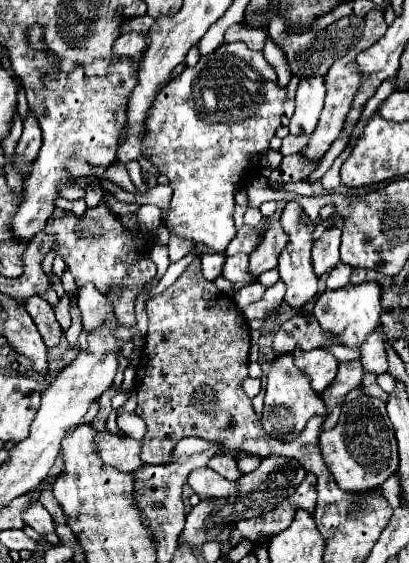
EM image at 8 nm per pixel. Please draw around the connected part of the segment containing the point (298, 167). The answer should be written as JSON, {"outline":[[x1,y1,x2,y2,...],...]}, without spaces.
{"outline":[[296,153,290,157,282,159,280,169,272,171,272,175,268,177,268,181,278,181,278,183,288,183,288,181,300,181,306,179,310,173,319,166,320,161,310,161,304,153]]}

